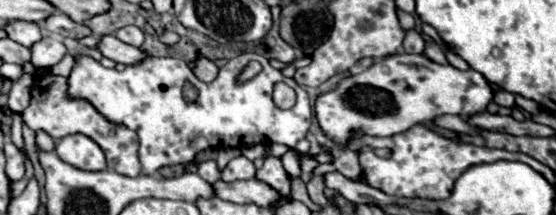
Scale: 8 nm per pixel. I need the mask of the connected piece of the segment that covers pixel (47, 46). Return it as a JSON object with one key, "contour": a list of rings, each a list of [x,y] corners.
{"contour":[[[44,36],[30,50],[32,50],[32,64],[38,70],[44,70],[44,68],[50,68],[50,66],[58,64],[66,54],[64,42],[56,36]]]}

